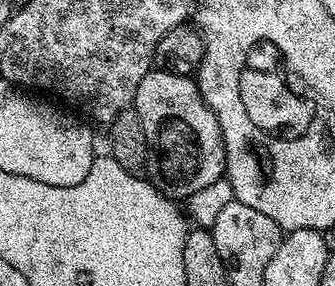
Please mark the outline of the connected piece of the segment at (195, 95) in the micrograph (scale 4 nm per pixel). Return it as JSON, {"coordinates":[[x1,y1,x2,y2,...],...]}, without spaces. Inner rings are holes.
{"coordinates":[[151,68,150,73,144,75,134,96,133,108,144,127,144,135,150,140,150,148,156,154,156,169,158,165,165,192,174,199,188,199,196,195,196,191,204,191,204,187,212,187,212,183,223,180,226,173,226,141,222,138,222,127,216,115,206,105,198,89,197,80,193,76,185,77,182,73,169,73,158,68]]}

